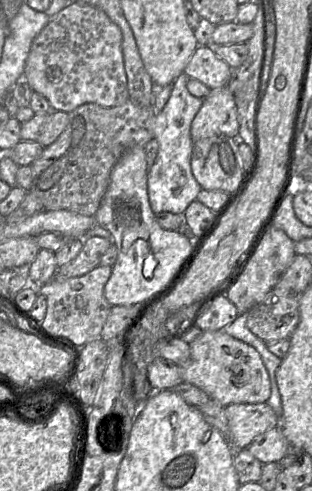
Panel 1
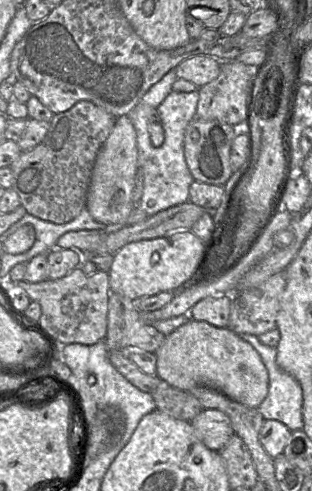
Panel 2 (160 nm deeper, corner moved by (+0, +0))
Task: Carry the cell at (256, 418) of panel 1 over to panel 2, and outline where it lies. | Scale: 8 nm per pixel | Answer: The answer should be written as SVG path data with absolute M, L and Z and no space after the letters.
M203 409L191 424L202 443L214 451L220 451L235 434L229 417L217 409Z

